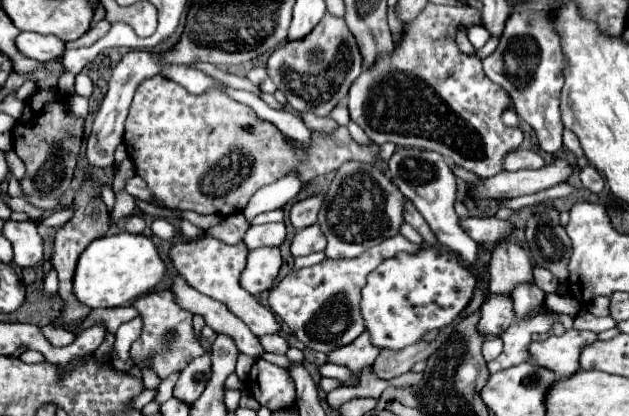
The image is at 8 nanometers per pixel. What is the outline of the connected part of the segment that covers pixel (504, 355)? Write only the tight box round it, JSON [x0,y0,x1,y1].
[488,313,572,373]

